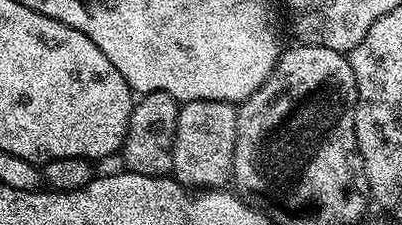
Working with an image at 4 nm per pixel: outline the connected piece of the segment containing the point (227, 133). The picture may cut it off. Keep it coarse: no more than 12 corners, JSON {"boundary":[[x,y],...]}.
{"boundary":[[238,107],[178,109],[173,178],[222,189],[234,173]]}

